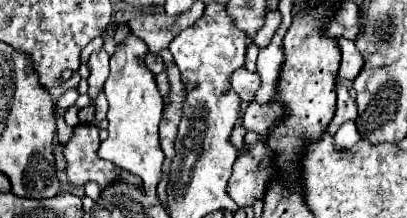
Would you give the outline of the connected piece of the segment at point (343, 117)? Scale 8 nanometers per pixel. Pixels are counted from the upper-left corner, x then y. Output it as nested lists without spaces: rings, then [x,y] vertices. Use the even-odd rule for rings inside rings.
[[[340,84],[340,86],[338,86],[338,104],[336,104],[336,114],[334,114],[332,122],[328,124],[326,132],[334,136],[336,130],[338,130],[338,126],[344,124],[346,120],[356,120],[356,104],[354,104],[354,100],[350,98],[346,86]]]

